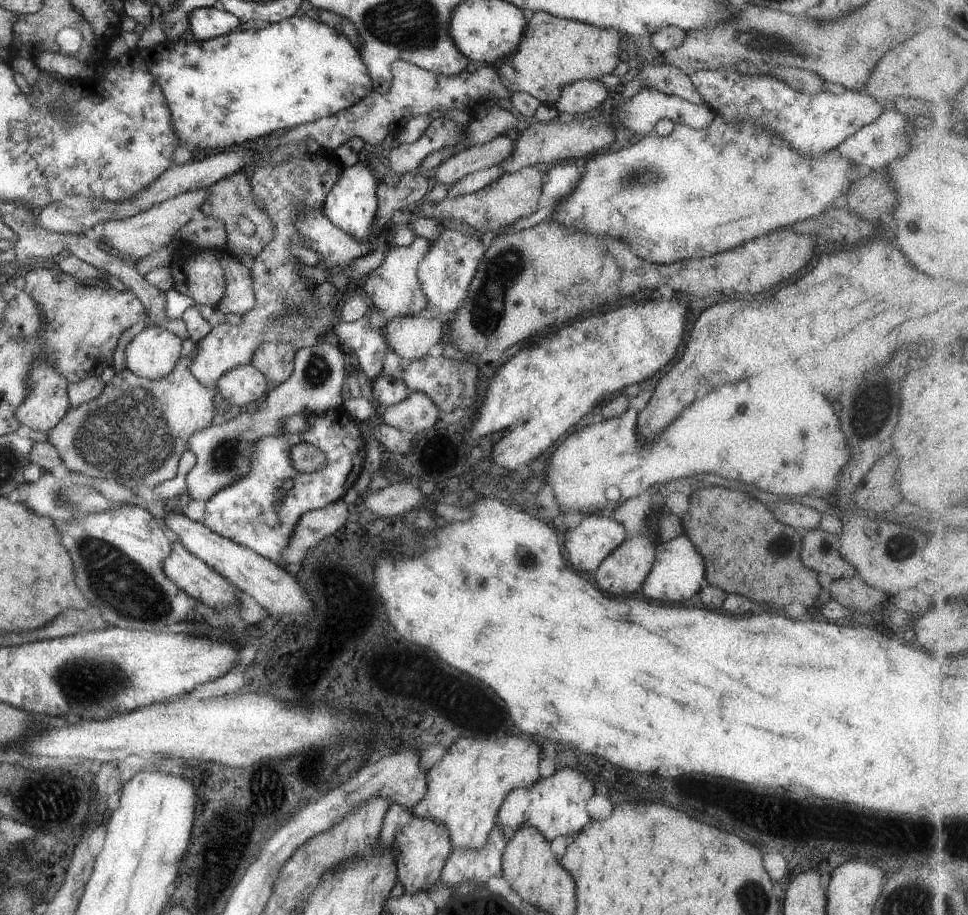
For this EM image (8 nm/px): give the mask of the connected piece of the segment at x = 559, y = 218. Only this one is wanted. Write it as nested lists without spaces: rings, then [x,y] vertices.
[[[715,114],[713,120],[705,128],[692,129],[687,125],[675,125],[668,136],[647,134],[627,148],[611,153],[605,151],[603,154],[589,157],[585,161],[584,169],[573,190],[570,190],[569,194],[556,202],[551,214],[552,220],[570,231],[583,230],[583,232],[587,232],[587,230],[591,230],[591,234],[621,238],[623,242],[627,242],[633,248],[633,252],[637,256],[641,256],[641,260],[653,262],[656,265],[669,265],[673,262],[708,257],[720,253],[721,250],[729,250],[741,242],[747,242],[749,238],[757,238],[757,236],[763,236],[775,228],[789,226],[797,220],[805,220],[805,218],[815,216],[827,207],[837,205],[842,201],[843,194],[846,193],[852,183],[846,178],[847,170],[853,166],[849,160],[833,153],[833,151],[824,152],[819,158],[803,160],[801,155],[795,154],[795,151],[791,150],[785,142],[777,142],[777,138],[773,138],[773,134],[761,134],[761,130],[753,130],[753,128],[755,127],[747,125],[741,120],[726,123]]]

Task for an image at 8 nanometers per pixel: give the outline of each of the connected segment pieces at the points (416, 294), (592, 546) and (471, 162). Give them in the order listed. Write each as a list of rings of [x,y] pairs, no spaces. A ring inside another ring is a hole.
[[[417,236],[407,246],[390,246],[384,254],[383,263],[360,280],[358,291],[364,296],[369,309],[377,310],[377,317],[381,321],[393,317],[416,315],[426,308],[425,295],[417,280],[417,267],[429,247],[428,240]]]
[[[609,513],[585,514],[575,528],[565,532],[563,550],[573,569],[591,572],[623,538],[623,526],[609,518]]]
[[[499,135],[489,142],[467,147],[437,165],[433,178],[437,184],[449,187],[467,173],[492,167],[506,159],[512,144],[513,140]]]

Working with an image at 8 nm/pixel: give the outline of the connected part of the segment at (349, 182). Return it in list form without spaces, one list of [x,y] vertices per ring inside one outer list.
[[[359,160],[351,166],[342,167],[338,172],[337,180],[331,186],[331,190],[325,195],[322,210],[326,217],[342,231],[349,234],[350,237],[358,241],[369,241],[370,250],[375,247],[376,239],[381,240],[379,233],[372,234],[372,220],[376,217],[378,198],[376,196],[376,186],[378,176],[373,174],[370,166],[363,164]]]

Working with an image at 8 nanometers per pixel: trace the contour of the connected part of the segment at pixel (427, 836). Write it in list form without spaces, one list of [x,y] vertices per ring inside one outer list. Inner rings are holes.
[[[393,804],[389,805],[387,812],[384,814],[380,828],[378,846],[390,847],[390,852],[394,856],[396,880],[402,884],[403,892],[409,896],[421,889],[427,890],[432,887],[434,882],[439,878],[440,870],[451,853],[448,833],[442,825],[434,821],[429,821],[428,819],[414,817],[410,810],[408,811],[406,808]]]

